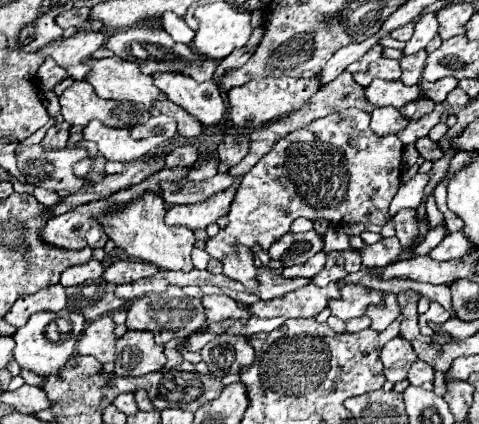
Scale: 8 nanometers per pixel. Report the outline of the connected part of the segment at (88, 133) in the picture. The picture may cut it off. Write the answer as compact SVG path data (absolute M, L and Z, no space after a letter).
M154 114L146 124L132 126L132 128L108 128L108 126L100 124L100 120L92 120L84 128L84 138L94 140L98 144L100 154L106 160L116 160L116 162L132 162L132 160L140 160L148 154L154 154L156 150L160 150L164 146L164 142L168 142L174 136L176 136L176 122L174 122L174 118L164 116L164 114Z

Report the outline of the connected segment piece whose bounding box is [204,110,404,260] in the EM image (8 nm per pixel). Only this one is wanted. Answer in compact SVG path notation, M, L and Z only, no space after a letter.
M362 110L334 112L330 116L314 120L312 124L296 132L290 132L288 136L278 140L276 146L266 156L262 156L248 174L244 174L228 214L230 224L226 226L226 230L220 230L214 238L210 238L204 250L216 260L222 260L222 256L236 252L238 244L244 244L248 248L260 244L264 250L268 250L274 240L282 238L290 230L290 224L298 216L304 216L308 220L324 218L336 226L356 222L378 226L386 224L390 200L400 186L402 150L404 144L398 140L396 134L376 136L370 130L370 114Z

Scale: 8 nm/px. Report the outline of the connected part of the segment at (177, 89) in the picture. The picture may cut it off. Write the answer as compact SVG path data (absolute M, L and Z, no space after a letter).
M156 72L152 78L168 100L182 106L204 126L214 126L224 118L226 106L212 80L196 82L182 72Z

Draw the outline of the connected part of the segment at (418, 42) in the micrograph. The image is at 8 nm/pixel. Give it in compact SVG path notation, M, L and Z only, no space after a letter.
M424 14L418 22L416 22L416 30L414 36L406 42L404 46L404 54L414 54L422 48L426 48L426 44L438 34L438 20L434 14Z

